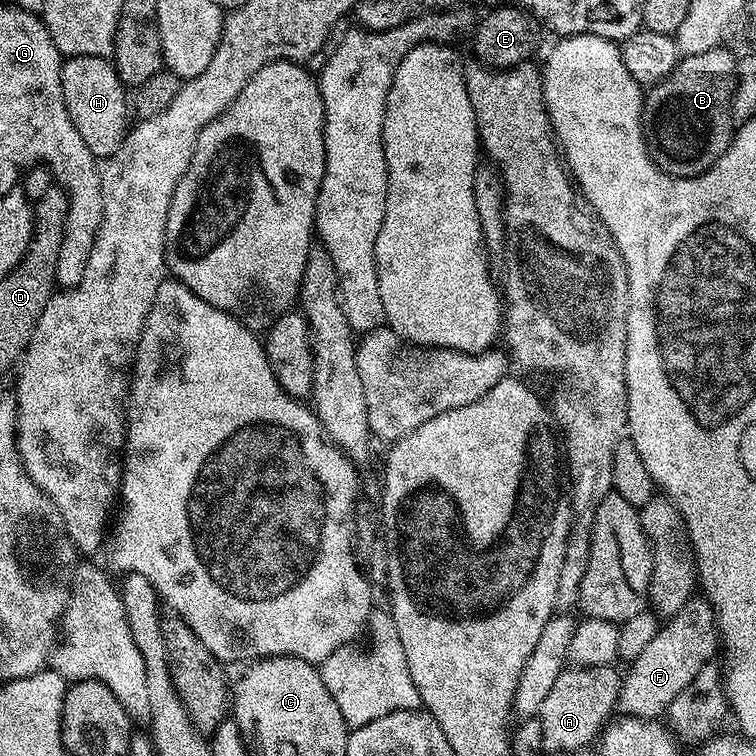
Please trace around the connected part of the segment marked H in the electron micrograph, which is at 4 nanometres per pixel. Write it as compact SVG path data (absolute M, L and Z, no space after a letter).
M69 56L60 66L60 85L70 122L82 134L82 142L97 158L114 155L130 131L130 96L124 93L126 85L120 81L115 63L102 56Z

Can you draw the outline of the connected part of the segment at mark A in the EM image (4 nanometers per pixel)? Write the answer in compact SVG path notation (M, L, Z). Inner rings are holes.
M595 664L589 668L575 666L565 667L558 674L554 686L550 686L550 694L546 694L546 702L542 702L538 713L542 722L542 742L544 752L561 752L587 749L604 731L610 717L617 711L620 701L621 673L607 664Z

